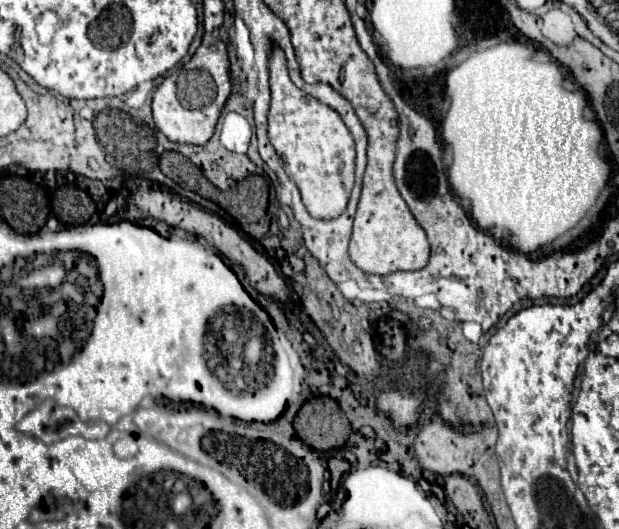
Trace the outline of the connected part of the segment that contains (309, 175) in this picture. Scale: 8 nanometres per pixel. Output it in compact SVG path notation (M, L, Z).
M277 46L269 52L269 86L269 140L283 160L287 176L297 184L303 204L313 218L337 218L343 214L353 188L355 144L351 132L333 108L307 96L291 82L285 54Z

